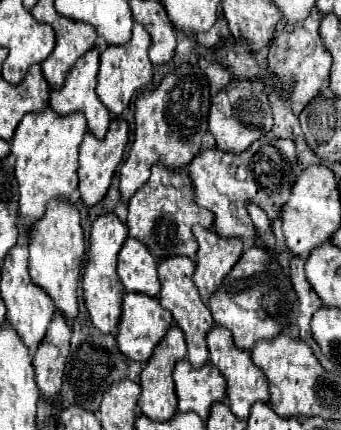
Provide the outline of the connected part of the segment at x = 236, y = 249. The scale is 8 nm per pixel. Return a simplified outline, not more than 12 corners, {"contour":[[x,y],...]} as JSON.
{"contour":[[203,226],[193,282],[205,304],[243,254],[241,238]]}

